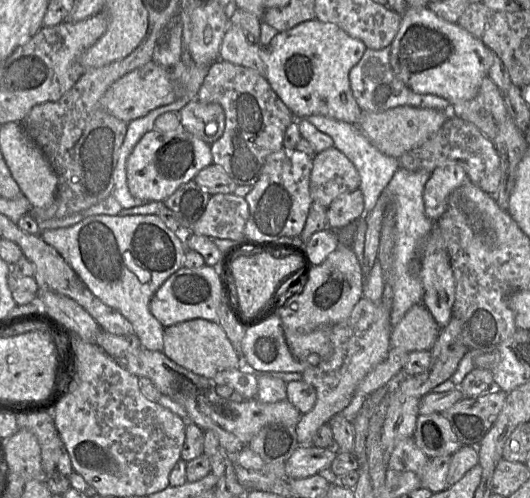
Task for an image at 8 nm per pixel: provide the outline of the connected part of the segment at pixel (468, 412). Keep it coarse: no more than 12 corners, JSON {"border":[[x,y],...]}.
{"border":[[493,389],[441,415],[463,446],[477,446],[504,405]]}

